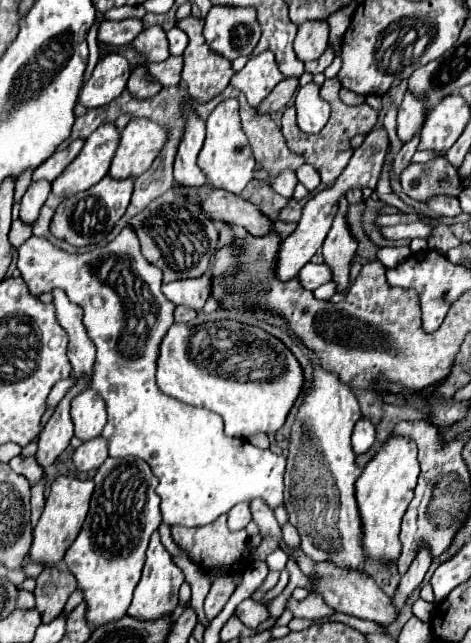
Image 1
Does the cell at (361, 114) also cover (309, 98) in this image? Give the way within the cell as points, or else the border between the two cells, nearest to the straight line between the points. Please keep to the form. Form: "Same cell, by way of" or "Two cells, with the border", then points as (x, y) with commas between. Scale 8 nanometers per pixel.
Two cells, with the border (294, 106), (296, 108), (296, 123), (299, 129), (303, 133), (307, 133), (307, 135), (320, 133), (331, 115), (331, 106), (320, 95), (320, 87)

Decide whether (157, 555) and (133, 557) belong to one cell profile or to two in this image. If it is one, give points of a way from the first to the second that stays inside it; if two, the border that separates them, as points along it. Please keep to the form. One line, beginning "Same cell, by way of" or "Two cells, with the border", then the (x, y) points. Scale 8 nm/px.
Two cells, with the border (127, 614), (136, 585), (138, 585), (141, 579), (151, 536), (158, 530)

